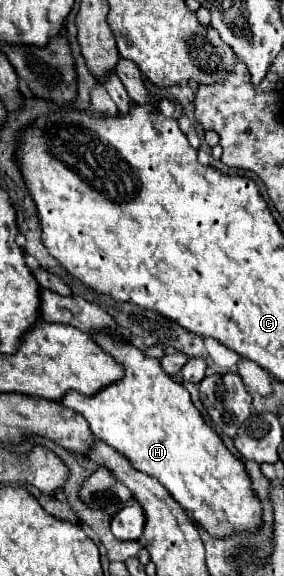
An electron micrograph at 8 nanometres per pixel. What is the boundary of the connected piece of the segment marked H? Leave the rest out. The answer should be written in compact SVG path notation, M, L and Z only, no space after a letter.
M90 332L90 338L122 364L124 376L94 396L66 392L60 404L82 414L92 434L122 452L136 470L162 482L188 516L212 536L222 538L232 532L258 528L262 508L252 492L246 468L224 446L220 436L206 426L202 414L190 400L190 392L162 370L158 358L146 356L132 342L122 344L122 340L106 336L106 332Z

